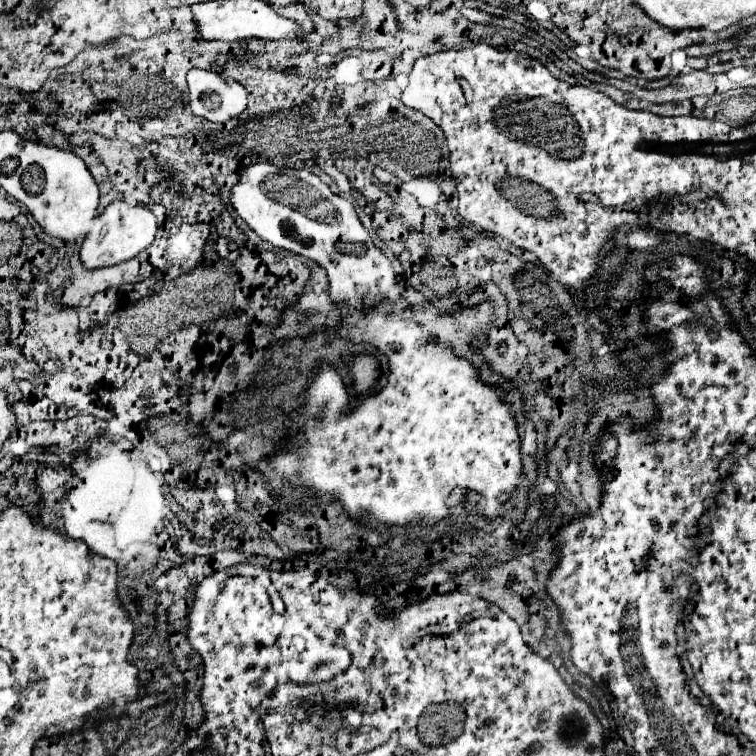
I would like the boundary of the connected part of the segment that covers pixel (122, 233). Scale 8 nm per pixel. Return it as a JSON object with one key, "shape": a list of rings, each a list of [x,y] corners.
{"shape":[[[116,199],[106,207],[106,211],[98,219],[92,221],[92,229],[80,249],[80,259],[88,269],[116,265],[142,253],[154,241],[154,235],[156,235],[156,217],[148,207],[130,205],[122,199]]]}

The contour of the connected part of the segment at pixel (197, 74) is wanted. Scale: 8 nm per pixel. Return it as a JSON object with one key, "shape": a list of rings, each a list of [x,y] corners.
{"shape":[[[190,69],[188,87],[196,115],[216,123],[226,123],[226,119],[238,117],[248,105],[246,89],[220,73]]]}

